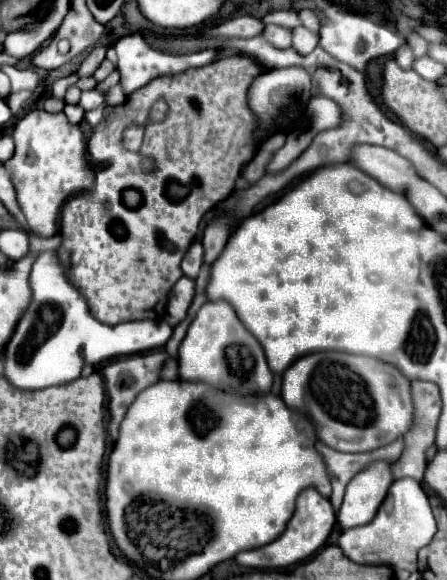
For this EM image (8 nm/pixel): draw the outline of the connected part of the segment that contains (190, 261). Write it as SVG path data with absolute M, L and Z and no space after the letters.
M192 243L190 249L186 251L184 259L182 259L182 272L186 277L190 277L190 279L198 277L198 271L200 271L200 267L204 263L204 257L202 257L204 251L202 249L204 249L202 243Z

